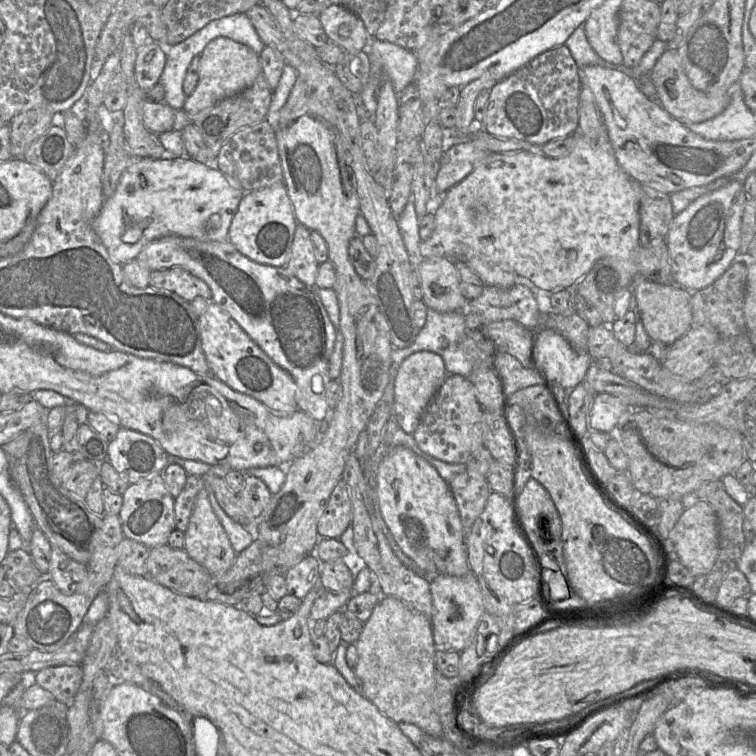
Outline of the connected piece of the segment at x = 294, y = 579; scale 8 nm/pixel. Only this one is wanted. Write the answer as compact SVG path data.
M308 554L284 575L287 594L302 600L320 579L321 562L315 554Z

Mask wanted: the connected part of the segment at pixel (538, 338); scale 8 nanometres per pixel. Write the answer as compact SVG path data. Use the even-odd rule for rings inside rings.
M548 328L535 331L532 360L545 377L546 384L557 383L567 391L583 382L587 370L594 362L588 353L577 352L563 336Z

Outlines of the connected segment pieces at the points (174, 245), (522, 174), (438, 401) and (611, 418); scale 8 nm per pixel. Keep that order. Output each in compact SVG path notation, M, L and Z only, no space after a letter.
M165 236L156 239L148 243L138 254L136 258L140 263L146 266L150 271L161 270L172 267L181 267L189 271L191 274L203 280L212 292L211 301L218 304L224 311L226 311L238 324L239 326L250 336L250 338L275 362L279 367L284 369L293 378L297 390L296 390L296 404L297 408L317 421L322 421L327 413L328 406L325 396L327 384L330 382L328 375L329 359L334 350L336 329L331 323L327 311L325 310L318 294L316 287L310 288L292 275L285 267L274 267L265 264L256 263L243 254L241 254L235 246L229 241L229 239L222 242L204 242L193 238L186 238L180 236Z
M603 120L601 124L601 135L599 135L596 140L590 141L578 130L572 135L573 145L570 151L560 158L546 157L541 154L540 151L538 153L529 151L489 153L474 167L470 174L446 191L443 203L434 214L435 227L432 234L428 239L420 242L421 256L424 259L432 257L463 259L466 253L478 253L487 261L498 265L501 269L526 277L535 286L544 290L551 290L558 286L567 288L576 284L589 272L593 264L600 258L628 259L636 247L639 246L641 184L631 178L619 166Z
M446 374L446 378L422 413L412 436L422 452L447 463L465 464L470 454L483 445L481 418L482 408L477 401L474 387L469 379L460 375Z
M597 393L588 414L590 431L613 434L620 419L629 409L631 408L617 396Z

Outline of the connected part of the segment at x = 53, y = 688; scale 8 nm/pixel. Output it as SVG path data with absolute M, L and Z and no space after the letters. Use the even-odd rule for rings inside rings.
M81 665L51 666L35 673L35 683L50 692L54 699L69 706L83 677Z

